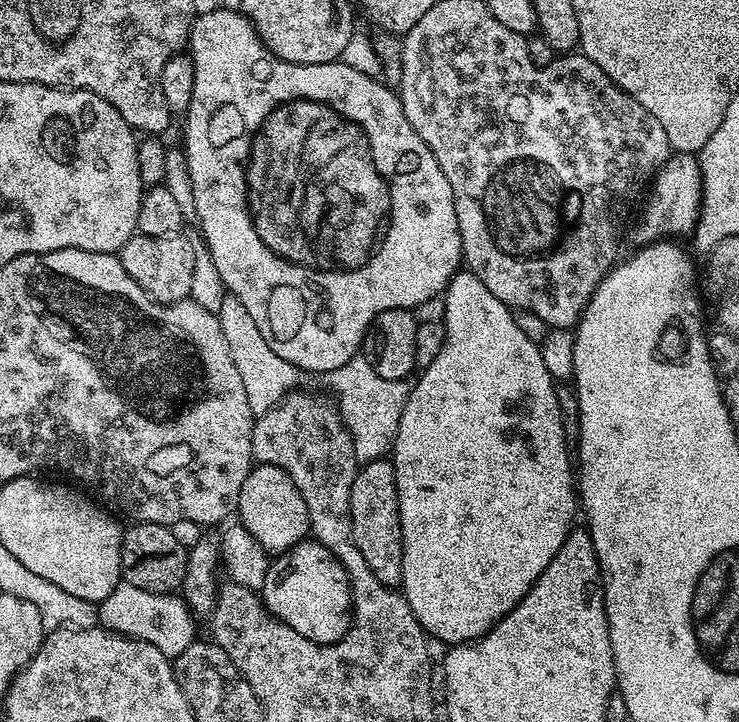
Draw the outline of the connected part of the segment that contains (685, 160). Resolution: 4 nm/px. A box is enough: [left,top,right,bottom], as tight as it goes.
[632,154,701,246]

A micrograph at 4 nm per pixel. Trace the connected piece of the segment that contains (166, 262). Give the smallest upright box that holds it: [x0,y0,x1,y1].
[118,236,196,304]

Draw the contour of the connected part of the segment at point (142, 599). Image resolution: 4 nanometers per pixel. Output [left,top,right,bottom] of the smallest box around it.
[99,582,198,658]

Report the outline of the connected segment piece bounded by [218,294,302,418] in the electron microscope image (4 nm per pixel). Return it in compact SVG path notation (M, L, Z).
M225 295L225 300L218 307L222 334L226 334L226 342L230 345L230 354L234 358L234 366L238 366L238 374L242 378L242 386L246 386L246 402L250 402L253 417L260 417L264 412L271 410L283 398L297 387L302 379L299 368L295 368L286 358L278 358L274 350L262 338L262 330L254 326L254 318L238 302L234 295Z

